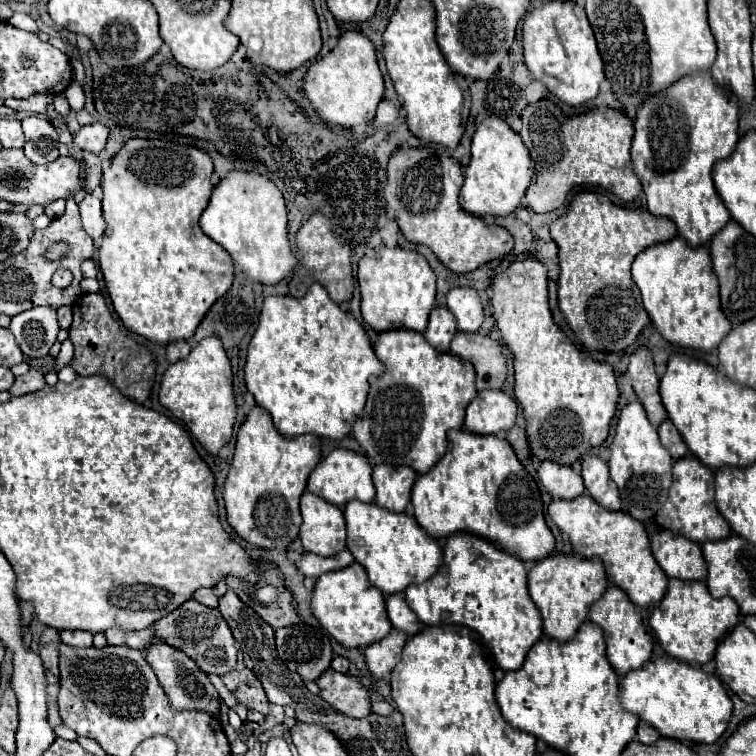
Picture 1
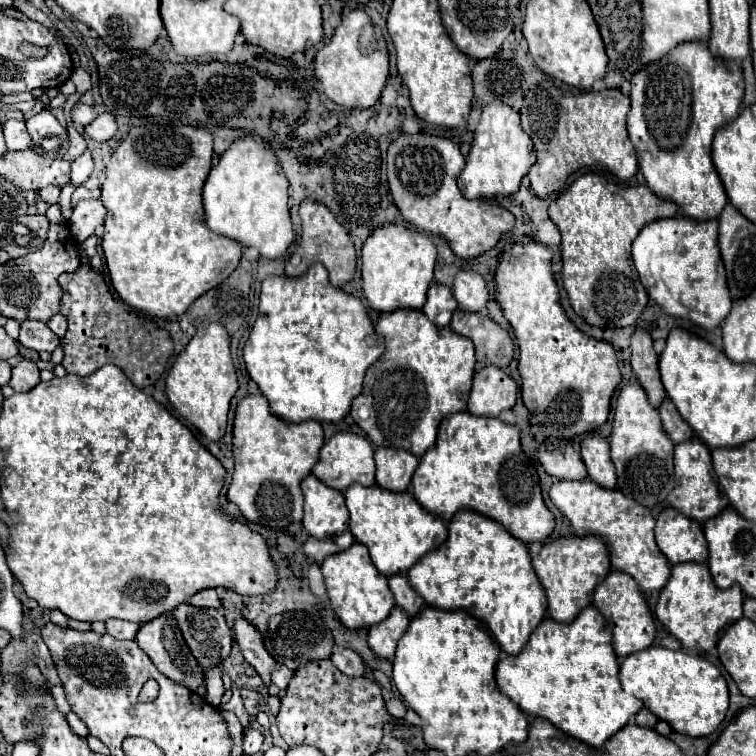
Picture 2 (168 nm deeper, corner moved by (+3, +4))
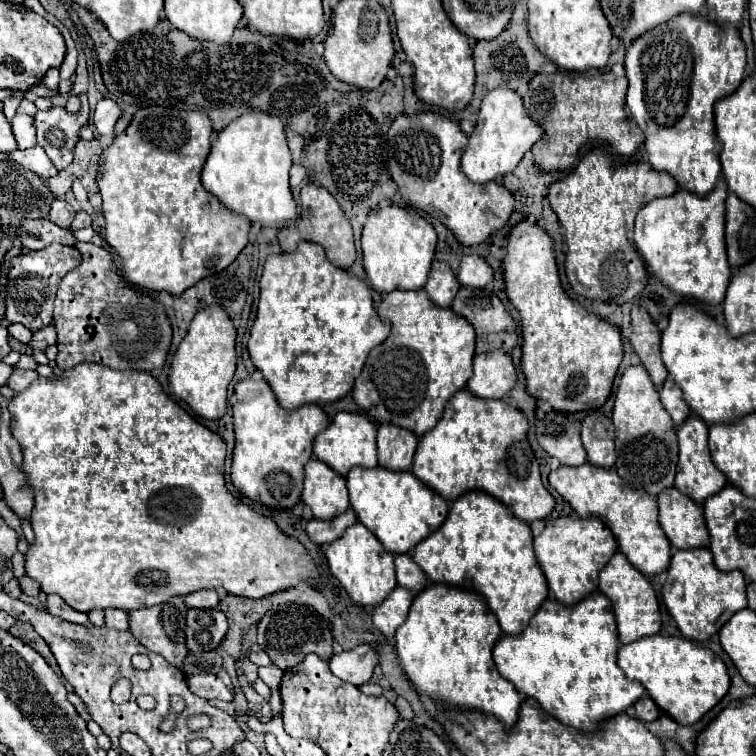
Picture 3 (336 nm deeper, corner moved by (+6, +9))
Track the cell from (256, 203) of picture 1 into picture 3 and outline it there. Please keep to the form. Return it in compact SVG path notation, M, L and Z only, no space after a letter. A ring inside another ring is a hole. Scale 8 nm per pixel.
M250 111L232 121L216 135L208 161L202 169L202 185L228 211L244 215L262 227L284 227L296 221L296 201L288 185L292 157L286 145L284 125L278 117Z

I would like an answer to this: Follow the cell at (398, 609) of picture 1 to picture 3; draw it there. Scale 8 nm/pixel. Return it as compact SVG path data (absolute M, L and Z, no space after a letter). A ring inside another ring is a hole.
M398 555L394 563L396 563L396 579L400 587L408 589L414 595L418 595L428 587L428 579L424 577L422 569L418 569L418 565L412 561L410 555Z

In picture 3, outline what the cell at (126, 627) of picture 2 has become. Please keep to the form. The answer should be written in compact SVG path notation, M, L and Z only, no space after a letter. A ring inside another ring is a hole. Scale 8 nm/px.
M108 609L106 611L106 627L116 631L128 631L128 613L120 609Z

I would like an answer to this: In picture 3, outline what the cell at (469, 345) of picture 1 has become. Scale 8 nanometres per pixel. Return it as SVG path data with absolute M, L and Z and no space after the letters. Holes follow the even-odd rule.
M460 289L454 303L452 303L454 313L464 317L468 323L472 323L476 331L476 353L488 353L488 351L504 351L510 353L518 341L516 327L508 311L504 309L502 301L488 289Z

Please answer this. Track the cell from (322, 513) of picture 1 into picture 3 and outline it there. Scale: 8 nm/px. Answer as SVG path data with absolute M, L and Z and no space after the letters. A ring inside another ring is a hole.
M314 457L306 463L304 471L306 477L302 489L302 503L312 509L314 519L330 521L336 515L348 511L350 503L344 477L340 477L328 465Z

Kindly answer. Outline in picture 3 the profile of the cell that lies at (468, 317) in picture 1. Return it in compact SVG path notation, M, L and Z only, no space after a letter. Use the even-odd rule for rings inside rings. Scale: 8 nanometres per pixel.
M464 255L460 261L460 269L458 269L458 281L464 287L476 287L482 289L486 287L494 277L494 271L490 269L490 265L478 257L478 255Z

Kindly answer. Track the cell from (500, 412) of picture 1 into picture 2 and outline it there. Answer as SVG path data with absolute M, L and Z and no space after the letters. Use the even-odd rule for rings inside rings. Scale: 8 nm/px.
M485 366L475 372L467 408L475 416L499 416L501 410L513 408L517 400L515 380L497 366Z

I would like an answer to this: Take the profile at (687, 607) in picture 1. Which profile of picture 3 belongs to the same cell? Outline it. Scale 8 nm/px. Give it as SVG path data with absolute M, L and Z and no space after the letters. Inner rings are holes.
M710 549L676 551L668 567L668 579L662 587L662 601L674 617L680 633L692 641L706 641L740 609L746 607L746 579L740 571L720 573L714 567Z

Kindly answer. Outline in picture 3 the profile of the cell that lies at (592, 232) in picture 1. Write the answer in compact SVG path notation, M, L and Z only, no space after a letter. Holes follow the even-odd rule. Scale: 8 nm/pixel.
M604 151L588 153L586 157L582 157L578 167L568 177L552 183L548 191L548 201L554 213L558 215L560 225L564 227L564 241L568 245L564 267L570 287L578 295L588 297L592 301L616 305L624 305L636 295L640 295L648 283L648 273L642 257L634 251L636 249L632 241L634 219L648 201L658 197L670 197L676 191L678 185L676 181L672 181L672 177L668 177L668 173L656 173L648 163L616 163Z

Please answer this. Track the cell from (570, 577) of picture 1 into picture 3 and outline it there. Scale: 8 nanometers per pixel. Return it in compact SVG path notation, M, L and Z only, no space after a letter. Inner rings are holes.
M558 517L556 521L548 521L546 529L534 537L536 561L546 575L554 599L564 605L574 605L598 589L598 573L606 567L616 551L616 539L600 519Z

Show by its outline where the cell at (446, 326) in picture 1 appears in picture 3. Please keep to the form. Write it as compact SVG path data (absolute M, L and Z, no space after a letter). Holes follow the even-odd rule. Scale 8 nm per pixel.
M434 261L432 271L428 275L428 283L424 287L430 301L438 307L450 307L458 289L460 289L460 283L456 281L456 275L452 273L452 269L446 263Z

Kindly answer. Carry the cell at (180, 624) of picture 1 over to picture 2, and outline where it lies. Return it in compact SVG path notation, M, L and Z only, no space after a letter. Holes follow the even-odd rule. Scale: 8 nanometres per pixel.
M181 604L173 610L173 616L191 654L203 668L217 666L231 654L233 632L225 622L223 610Z

